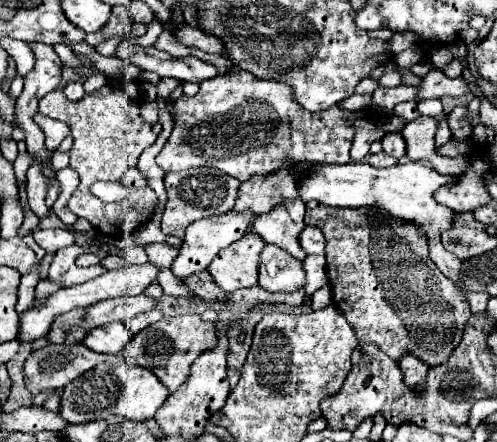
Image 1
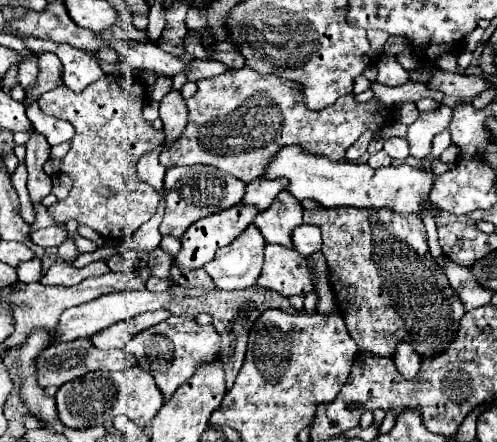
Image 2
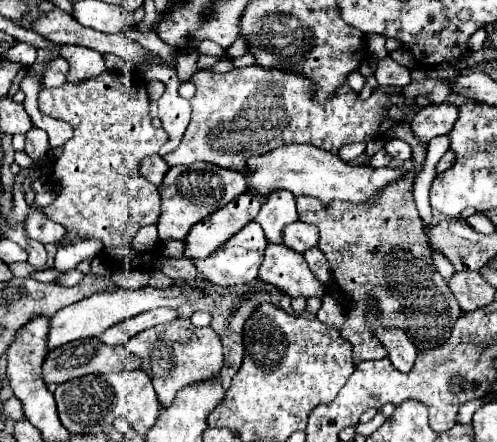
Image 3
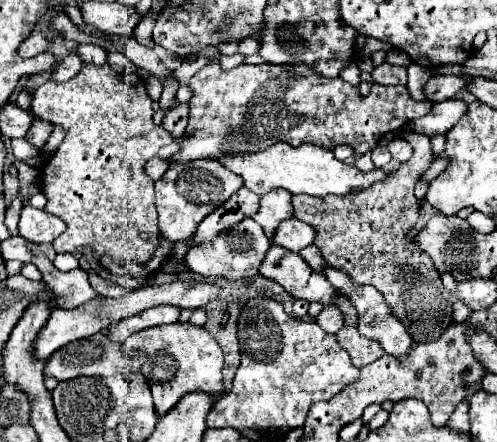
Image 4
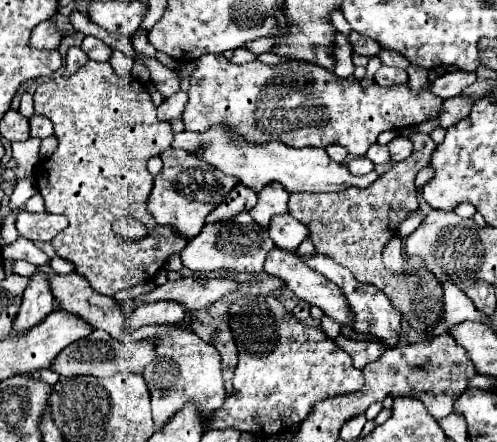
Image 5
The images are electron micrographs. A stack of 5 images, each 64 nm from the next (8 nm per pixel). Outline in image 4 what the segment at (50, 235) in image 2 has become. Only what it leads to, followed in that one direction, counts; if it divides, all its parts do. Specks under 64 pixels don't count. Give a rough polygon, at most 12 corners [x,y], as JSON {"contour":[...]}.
{"contour":[[28,202],[20,218],[20,236],[54,242],[66,224]]}

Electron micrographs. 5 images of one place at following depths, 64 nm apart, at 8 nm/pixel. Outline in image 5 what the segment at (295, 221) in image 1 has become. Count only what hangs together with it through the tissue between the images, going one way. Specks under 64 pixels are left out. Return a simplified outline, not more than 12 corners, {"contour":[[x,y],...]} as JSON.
{"contour":[[264,188],[250,216],[268,230],[274,216],[288,212],[284,188]]}

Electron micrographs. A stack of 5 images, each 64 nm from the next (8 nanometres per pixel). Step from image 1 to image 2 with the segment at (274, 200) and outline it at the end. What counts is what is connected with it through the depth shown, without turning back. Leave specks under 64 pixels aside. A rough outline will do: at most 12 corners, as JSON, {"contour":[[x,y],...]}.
{"contour":[[256,178],[246,184],[242,202],[266,210],[288,180]]}

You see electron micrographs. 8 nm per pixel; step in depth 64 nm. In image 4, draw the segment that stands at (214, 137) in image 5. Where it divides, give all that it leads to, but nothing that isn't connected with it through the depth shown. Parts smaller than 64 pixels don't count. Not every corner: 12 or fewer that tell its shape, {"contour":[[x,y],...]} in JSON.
{"contour":[[278,142],[220,164],[262,196],[350,196],[388,176],[332,150]]}

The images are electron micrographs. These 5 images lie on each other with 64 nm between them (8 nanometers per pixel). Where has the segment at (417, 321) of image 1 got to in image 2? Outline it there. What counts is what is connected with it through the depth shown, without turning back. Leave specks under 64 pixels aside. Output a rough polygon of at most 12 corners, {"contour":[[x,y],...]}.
{"contour":[[322,208],[322,254],[350,336],[392,356],[454,342],[466,310],[424,222]]}

